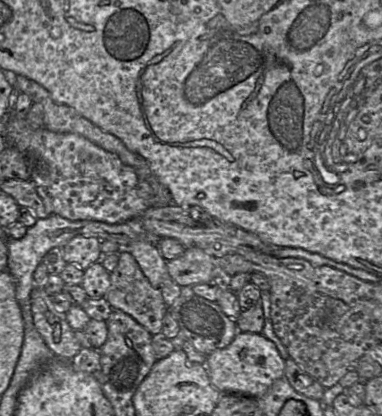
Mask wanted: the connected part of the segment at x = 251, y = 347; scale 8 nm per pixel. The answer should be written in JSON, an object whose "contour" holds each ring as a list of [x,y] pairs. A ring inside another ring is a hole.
{"contour":[[[237,331],[231,343],[216,349],[206,357],[206,368],[211,384],[221,393],[241,394],[259,398],[285,374],[285,360],[276,345],[262,333]]]}

